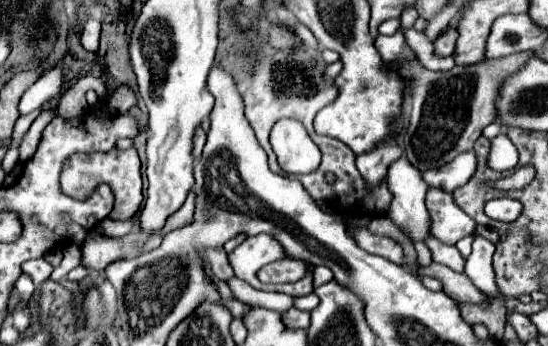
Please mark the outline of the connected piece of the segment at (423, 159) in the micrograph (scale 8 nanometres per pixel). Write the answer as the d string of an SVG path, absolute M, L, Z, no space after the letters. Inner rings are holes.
M394 33L390 37L378 35L374 41L380 57L386 63L402 59L400 73L412 81L410 93L410 127L404 135L404 155L406 159L418 167L418 171L428 171L434 167L442 167L456 159L462 151L470 151L476 139L482 135L482 129L496 119L494 101L498 97L498 85L518 71L526 59L532 55L516 53L502 59L484 59L470 67L456 65L448 73L428 71L414 61L414 51L406 45L402 33Z

